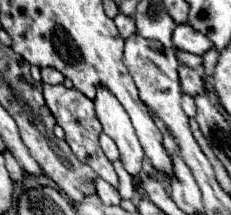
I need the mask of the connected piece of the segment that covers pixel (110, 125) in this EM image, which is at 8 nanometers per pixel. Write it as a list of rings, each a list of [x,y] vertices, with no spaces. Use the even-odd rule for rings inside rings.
[[[99,88],[95,98],[95,108],[97,108],[97,118],[103,124],[103,132],[109,134],[119,148],[125,170],[131,176],[141,176],[145,152],[141,148],[141,142],[135,134],[135,128],[125,108],[107,88]]]

